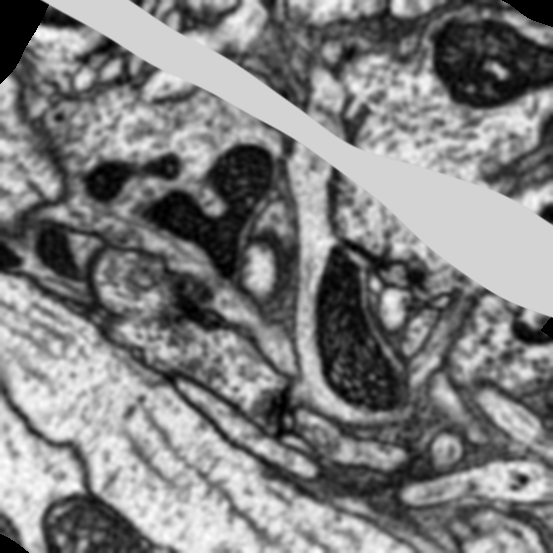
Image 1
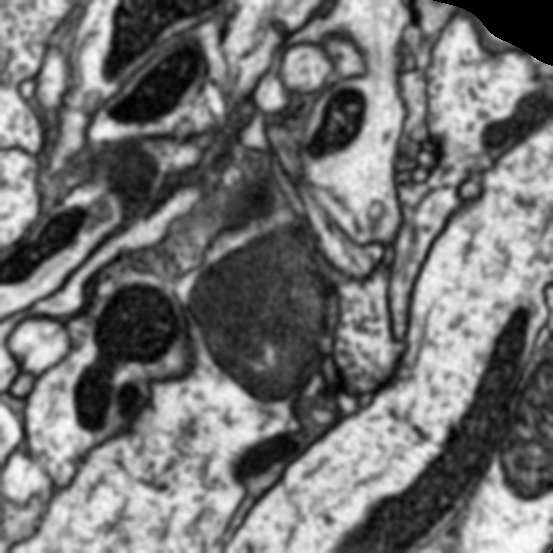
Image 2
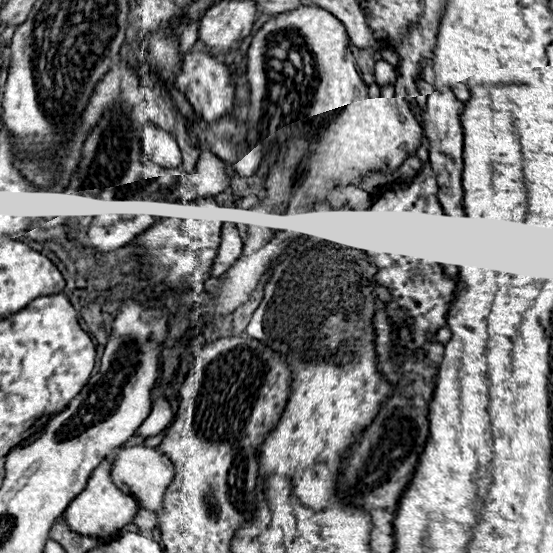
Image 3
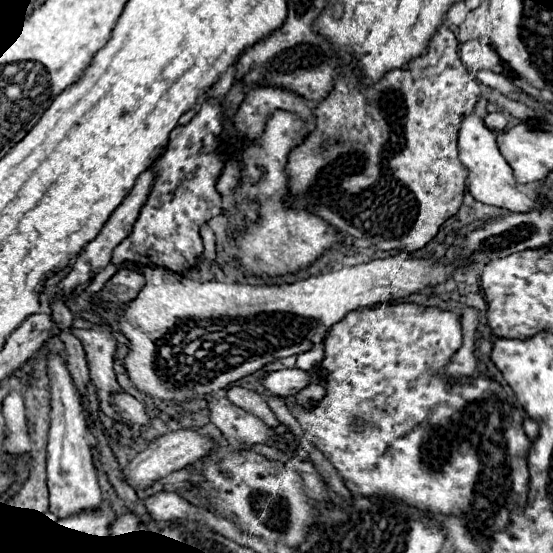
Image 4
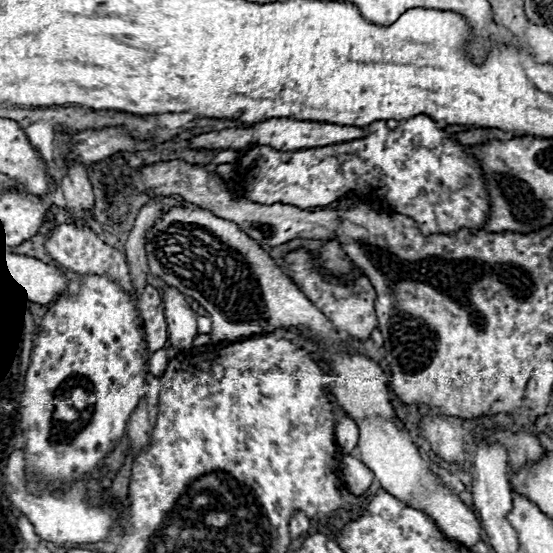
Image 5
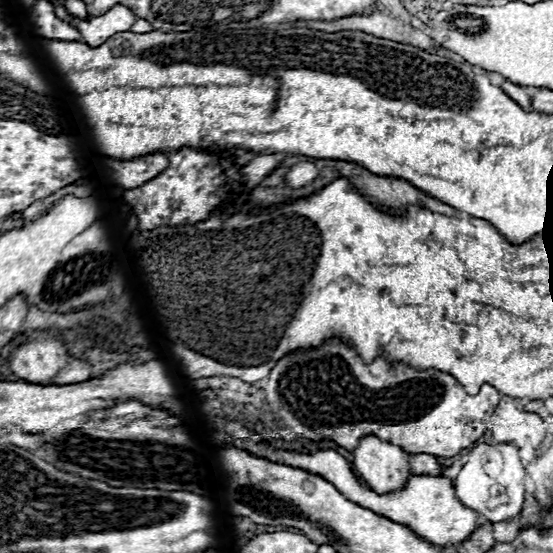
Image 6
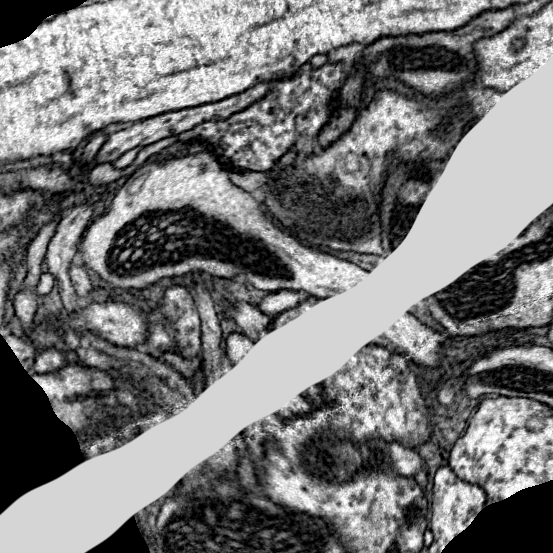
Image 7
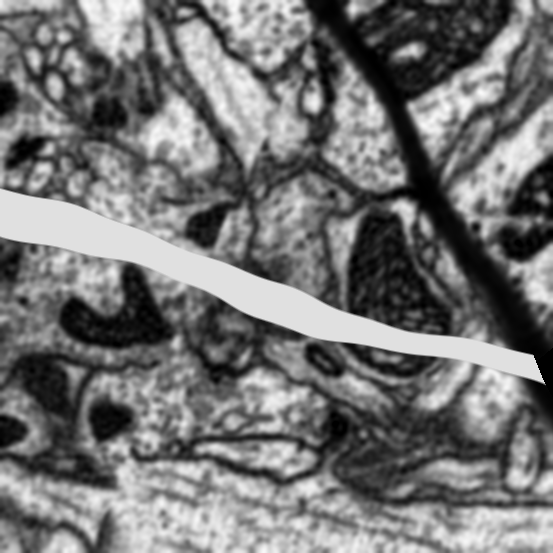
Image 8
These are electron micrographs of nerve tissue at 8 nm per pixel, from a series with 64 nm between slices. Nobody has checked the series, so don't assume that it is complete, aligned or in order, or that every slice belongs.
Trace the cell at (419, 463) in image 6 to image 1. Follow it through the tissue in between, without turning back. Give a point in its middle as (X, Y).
(174, 22)

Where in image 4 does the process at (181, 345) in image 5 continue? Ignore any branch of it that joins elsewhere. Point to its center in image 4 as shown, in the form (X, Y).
(290, 381)

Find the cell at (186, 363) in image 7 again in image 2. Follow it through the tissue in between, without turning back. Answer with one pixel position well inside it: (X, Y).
(348, 143)

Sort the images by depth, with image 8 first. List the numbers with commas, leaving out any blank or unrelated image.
8, 5, 1, 4, 7, 3, 2, 6

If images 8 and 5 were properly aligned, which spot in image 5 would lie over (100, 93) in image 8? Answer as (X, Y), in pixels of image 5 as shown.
(538, 467)

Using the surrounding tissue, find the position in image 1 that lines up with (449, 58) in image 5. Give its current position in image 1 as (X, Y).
(48, 365)

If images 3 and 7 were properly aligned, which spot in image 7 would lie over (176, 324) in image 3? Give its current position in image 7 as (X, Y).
(435, 361)

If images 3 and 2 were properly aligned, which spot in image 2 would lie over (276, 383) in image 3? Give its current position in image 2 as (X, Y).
(190, 355)

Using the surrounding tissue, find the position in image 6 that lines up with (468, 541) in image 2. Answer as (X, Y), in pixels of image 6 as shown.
(367, 10)

